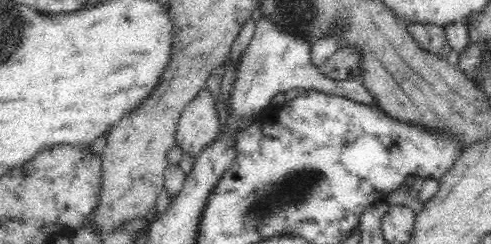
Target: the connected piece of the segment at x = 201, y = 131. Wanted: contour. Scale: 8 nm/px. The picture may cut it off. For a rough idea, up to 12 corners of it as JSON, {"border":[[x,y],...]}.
{"border":[[204,88],[182,111],[174,147],[197,159],[219,131],[219,114]]}

